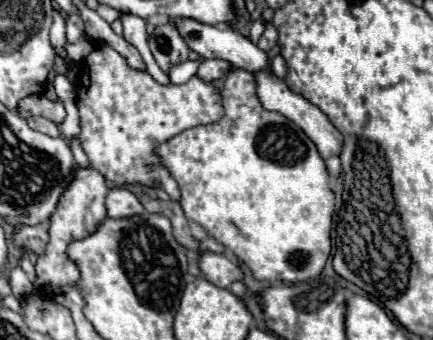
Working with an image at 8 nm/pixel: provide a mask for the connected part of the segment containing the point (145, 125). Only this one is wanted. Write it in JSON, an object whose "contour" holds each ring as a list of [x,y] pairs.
{"contour":[[[99,45],[83,61],[83,75],[77,85],[77,107],[81,117],[81,133],[79,133],[81,147],[87,153],[93,169],[97,169],[105,179],[113,181],[115,185],[127,185],[127,183],[151,185],[153,181],[159,181],[173,201],[179,199],[179,185],[175,183],[175,179],[167,169],[157,169],[161,163],[161,159],[157,157],[157,147],[185,129],[193,129],[203,123],[205,125],[213,123],[223,115],[221,95],[219,91],[215,91],[211,83],[203,83],[199,77],[191,77],[185,85],[163,87],[157,81],[153,81],[147,71],[131,69],[125,63],[125,59],[107,45]]]}

